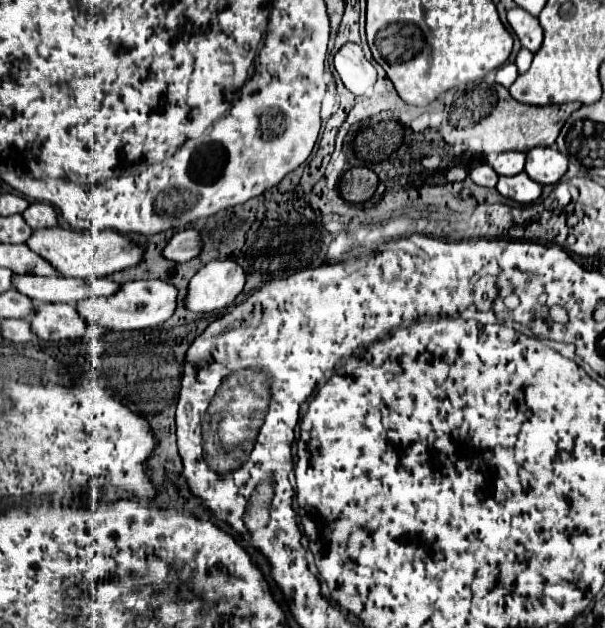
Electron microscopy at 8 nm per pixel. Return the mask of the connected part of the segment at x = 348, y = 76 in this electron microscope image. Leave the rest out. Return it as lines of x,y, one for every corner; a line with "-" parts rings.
351,41
345,43
335,53
335,69
341,81
345,83
345,87
355,95
363,95
377,79
377,77
371,77
371,75
377,75
377,69
365,59
361,45

